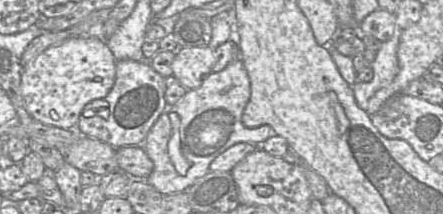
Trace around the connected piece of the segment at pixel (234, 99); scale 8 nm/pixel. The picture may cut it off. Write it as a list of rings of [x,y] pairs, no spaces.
[[[240,58],[230,63],[220,72],[212,72],[198,88],[187,90],[186,94],[175,104],[164,108],[143,142],[143,148],[153,162],[153,171],[145,179],[163,196],[186,191],[198,179],[210,171],[210,163],[231,146],[240,143],[252,143],[261,147],[268,138],[276,135],[269,125],[248,128],[242,122],[243,111],[251,95],[250,80]]]

